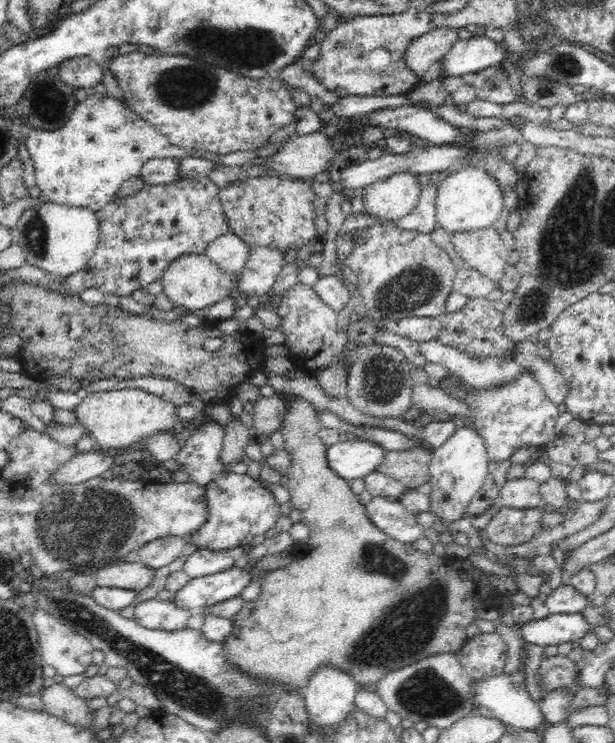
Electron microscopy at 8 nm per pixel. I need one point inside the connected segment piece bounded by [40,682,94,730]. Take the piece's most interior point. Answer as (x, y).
(58, 699)

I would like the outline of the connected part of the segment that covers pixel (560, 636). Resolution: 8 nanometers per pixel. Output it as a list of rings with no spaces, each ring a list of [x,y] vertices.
[[[581,612],[549,614],[544,619],[534,619],[532,622],[514,626],[514,630],[523,640],[542,647],[558,647],[570,641],[576,645],[592,628],[594,625],[590,625]]]

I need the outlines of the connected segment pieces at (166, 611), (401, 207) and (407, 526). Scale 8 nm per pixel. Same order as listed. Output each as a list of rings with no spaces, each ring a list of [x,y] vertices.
[[[155,597],[134,607],[133,619],[150,630],[173,631],[186,628],[193,612],[178,608],[169,598]]]
[[[400,172],[373,182],[359,193],[363,195],[366,215],[395,221],[414,210],[421,188],[416,174]]]
[[[373,497],[366,506],[368,519],[382,532],[404,543],[413,543],[425,536],[425,528],[396,499]]]

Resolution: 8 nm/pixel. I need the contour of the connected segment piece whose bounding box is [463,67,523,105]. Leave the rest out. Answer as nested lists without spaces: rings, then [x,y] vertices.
[[[488,67],[478,72],[466,73],[463,78],[466,84],[475,86],[478,98],[499,105],[512,104],[523,100],[522,94],[512,90],[506,74],[498,67]]]

